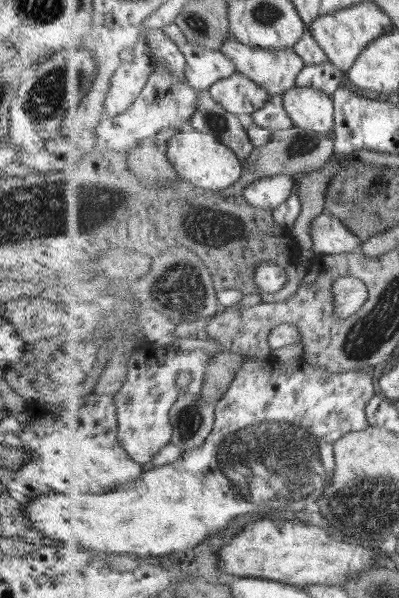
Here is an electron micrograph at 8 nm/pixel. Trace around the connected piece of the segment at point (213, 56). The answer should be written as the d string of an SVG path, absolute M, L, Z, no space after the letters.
M189 44L185 48L187 68L184 78L196 91L210 90L218 80L235 74L236 66L221 50Z

